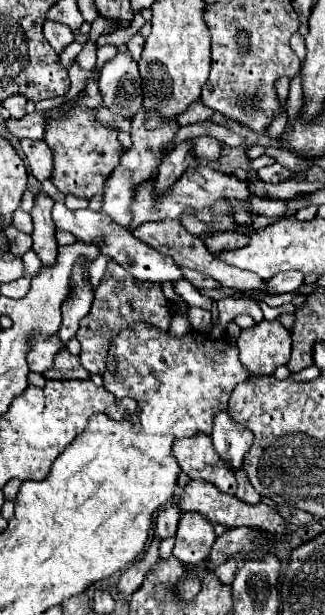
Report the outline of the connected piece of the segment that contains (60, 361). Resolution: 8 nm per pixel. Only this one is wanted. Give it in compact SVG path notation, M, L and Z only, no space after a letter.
M67 349L59 351L51 369L43 373L45 379L89 379L89 371L85 371L75 355Z

